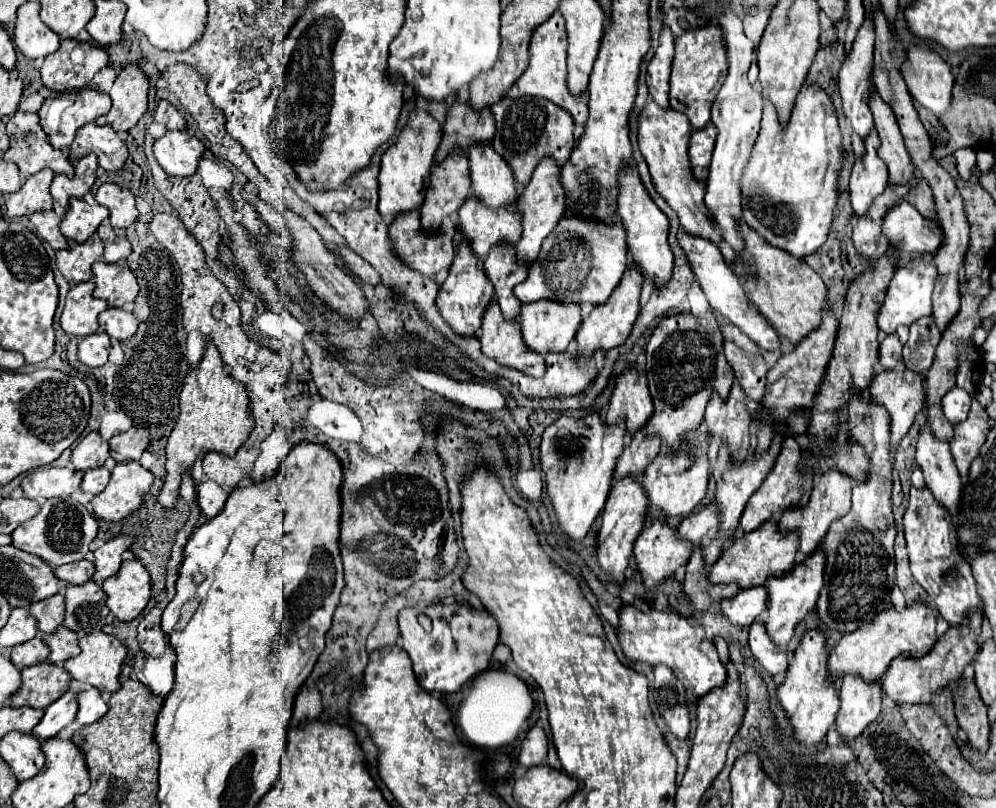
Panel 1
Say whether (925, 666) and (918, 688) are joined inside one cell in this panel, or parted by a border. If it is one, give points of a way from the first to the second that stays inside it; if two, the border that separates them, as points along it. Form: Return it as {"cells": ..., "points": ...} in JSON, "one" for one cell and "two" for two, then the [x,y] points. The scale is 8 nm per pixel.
{"cells":"one","points":[[926,678]]}

